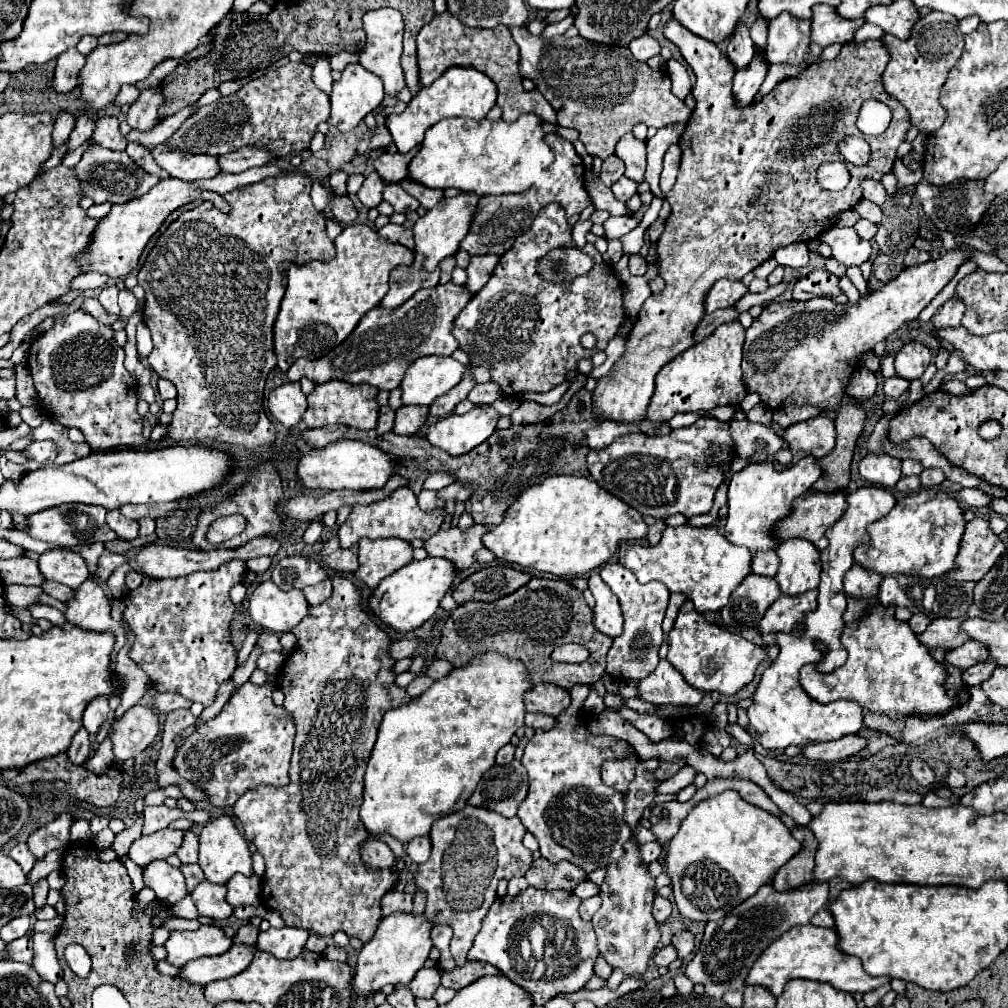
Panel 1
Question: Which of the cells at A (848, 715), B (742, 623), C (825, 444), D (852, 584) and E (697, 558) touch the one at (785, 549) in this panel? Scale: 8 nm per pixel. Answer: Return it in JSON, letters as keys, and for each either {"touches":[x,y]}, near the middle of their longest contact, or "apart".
{"A":{"touches":[821,569]},"B":{"touches":[778,585]},"C":"apart","D":"apart","E":"apart"}

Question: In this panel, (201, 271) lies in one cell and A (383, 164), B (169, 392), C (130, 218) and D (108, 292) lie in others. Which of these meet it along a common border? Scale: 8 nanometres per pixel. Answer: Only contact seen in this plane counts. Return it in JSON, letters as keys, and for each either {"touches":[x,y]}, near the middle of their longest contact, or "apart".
{"A":"apart","B":{"touches":[172,383]},"C":{"touches":[216,206]},"D":"apart"}

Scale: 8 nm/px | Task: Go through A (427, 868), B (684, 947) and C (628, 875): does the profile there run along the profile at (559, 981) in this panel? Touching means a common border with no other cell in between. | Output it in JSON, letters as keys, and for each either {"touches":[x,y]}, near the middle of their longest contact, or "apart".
{"A":{"touches":[479,928]},"B":"apart","C":{"touches":[596,938]}}

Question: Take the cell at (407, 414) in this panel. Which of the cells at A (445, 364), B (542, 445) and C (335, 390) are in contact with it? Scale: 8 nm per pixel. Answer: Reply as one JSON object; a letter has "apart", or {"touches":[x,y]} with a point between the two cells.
{"A":{"touches":[413,404]},"B":{"touches":[402,434]},"C":"apart"}

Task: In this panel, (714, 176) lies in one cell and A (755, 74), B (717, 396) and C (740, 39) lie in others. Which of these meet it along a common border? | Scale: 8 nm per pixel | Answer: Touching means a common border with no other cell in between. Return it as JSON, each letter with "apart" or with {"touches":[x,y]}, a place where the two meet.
{"A":{"touches":[732,95]},"B":{"touches":[657,375]},"C":{"touches":[731,63]}}

